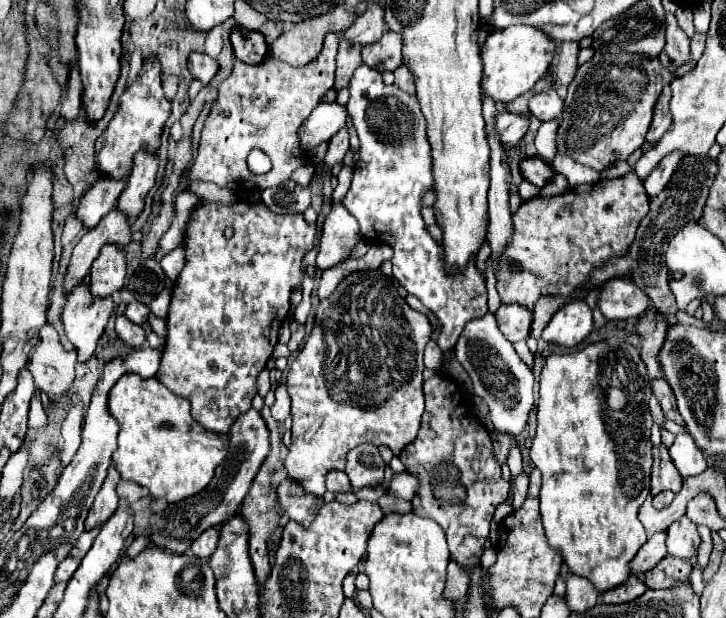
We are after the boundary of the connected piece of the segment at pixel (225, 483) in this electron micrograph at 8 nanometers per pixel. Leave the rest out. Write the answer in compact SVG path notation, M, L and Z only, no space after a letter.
M250 408L248 412L240 414L236 418L236 422L232 424L228 454L226 454L224 462L218 466L218 472L214 474L210 486L192 498L186 498L176 504L168 504L168 508L162 514L154 512L150 516L150 526L146 530L146 536L150 540L148 548L156 546L160 550L184 554L190 548L190 544L204 530L208 530L212 526L220 526L220 524L228 522L232 516L236 516L242 506L242 500L246 498L250 484L252 484L254 476L258 474L262 462L266 460L268 452L270 452L270 434L268 434L266 422L262 420L258 410Z

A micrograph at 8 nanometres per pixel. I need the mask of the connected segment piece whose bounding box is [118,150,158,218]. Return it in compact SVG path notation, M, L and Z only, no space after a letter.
M140 150L134 156L134 168L128 176L128 184L120 194L118 208L128 216L136 218L144 208L144 198L156 182L158 172L158 154Z

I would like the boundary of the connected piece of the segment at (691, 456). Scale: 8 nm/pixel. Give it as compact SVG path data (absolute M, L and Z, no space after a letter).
M678 434L676 436L676 440L670 448L670 456L672 456L674 466L678 468L682 478L698 476L706 470L704 454L696 448L692 436L688 436L688 434Z

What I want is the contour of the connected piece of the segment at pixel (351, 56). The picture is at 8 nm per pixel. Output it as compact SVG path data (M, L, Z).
M340 42L336 62L338 62L338 66L336 66L336 80L334 80L334 86L332 86L332 88L334 88L336 92L340 92L342 88L348 86L350 74L354 74L356 66L362 64L360 48L358 48L358 46L346 46L346 42Z

